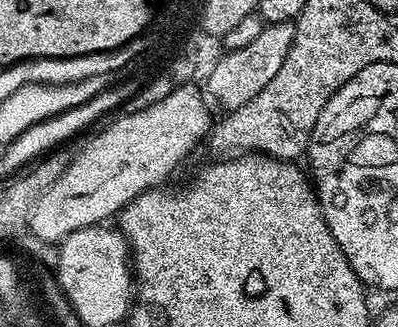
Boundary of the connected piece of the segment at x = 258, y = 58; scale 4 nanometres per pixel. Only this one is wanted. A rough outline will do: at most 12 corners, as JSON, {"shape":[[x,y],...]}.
{"shape":[[267,24],[219,56],[204,89],[226,111],[260,95],[288,59],[294,27]]}

